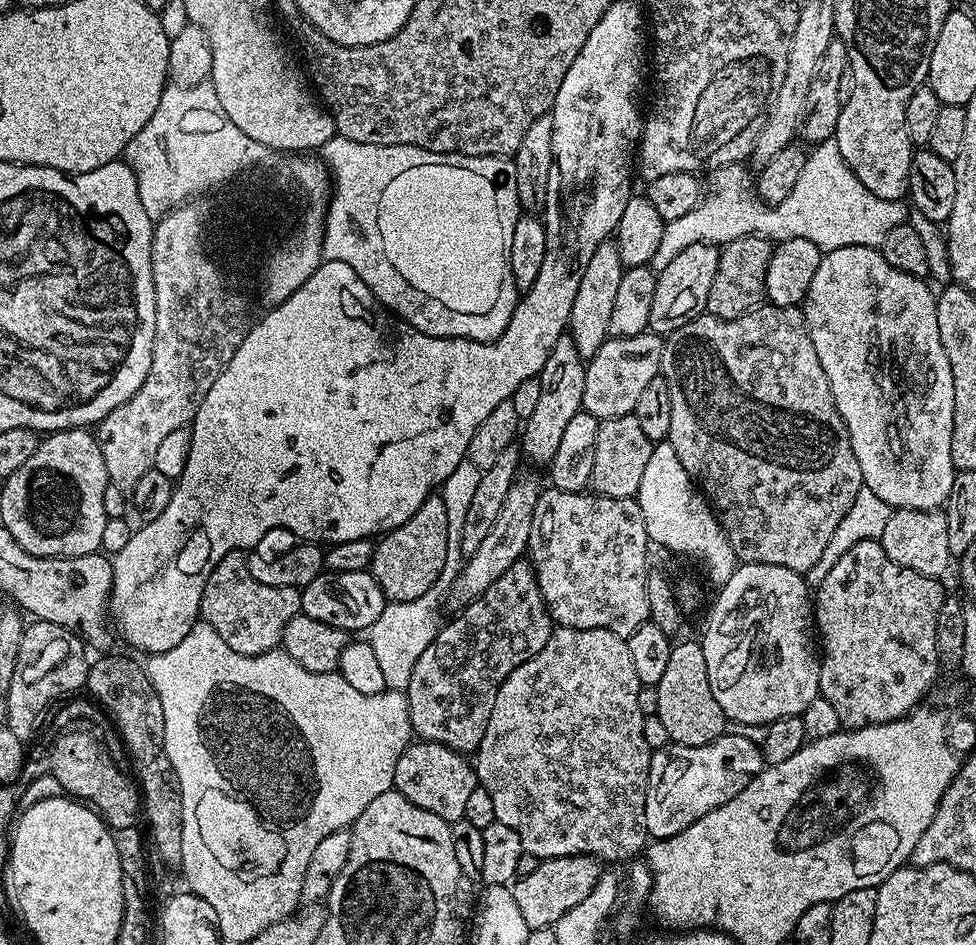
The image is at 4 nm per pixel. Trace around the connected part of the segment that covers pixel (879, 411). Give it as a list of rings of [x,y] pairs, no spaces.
[[[842,246],[838,250],[830,250],[821,255],[818,271],[814,273],[810,290],[802,305],[810,342],[814,342],[818,362],[822,362],[822,370],[826,370],[826,382],[830,382],[830,394],[834,394],[834,406],[838,406],[838,414],[842,414],[846,422],[854,458],[858,458],[858,466],[862,466],[864,487],[870,489],[878,498],[882,498],[882,502],[886,502],[894,510],[897,508],[939,509],[947,501],[958,471],[952,464],[950,450],[954,430],[954,374],[950,374],[950,358],[946,358],[946,350],[942,350],[942,338],[938,335],[937,293],[928,289],[928,282],[927,279],[911,276],[902,270],[894,270],[894,266],[890,266],[890,262],[882,258],[879,248]]]

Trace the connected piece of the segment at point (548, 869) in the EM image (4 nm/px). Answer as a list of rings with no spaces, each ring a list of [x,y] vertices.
[[[563,856],[542,860],[538,870],[519,877],[511,885],[511,890],[518,911],[522,913],[522,918],[526,918],[528,929],[553,927],[562,914],[578,906],[578,902],[582,902],[582,898],[594,890],[594,882],[598,882],[601,871],[601,861],[593,856]]]

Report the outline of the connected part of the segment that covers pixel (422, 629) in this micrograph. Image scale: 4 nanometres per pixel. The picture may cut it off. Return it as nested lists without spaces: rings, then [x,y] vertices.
[[[442,572],[434,586],[411,602],[389,601],[385,603],[378,621],[368,629],[368,641],[381,667],[385,687],[389,691],[407,691],[414,665],[422,656],[422,651],[433,641],[440,629],[438,604],[452,588],[455,572]]]

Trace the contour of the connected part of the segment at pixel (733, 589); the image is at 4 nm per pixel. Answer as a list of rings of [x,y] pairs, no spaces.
[[[766,563],[740,564],[727,582],[719,587],[718,596],[710,610],[708,624],[701,635],[703,654],[706,659],[707,673],[710,677],[710,688],[714,698],[721,706],[722,712],[729,721],[746,723],[748,725],[769,725],[778,718],[803,715],[807,706],[819,697],[820,693],[820,662],[818,648],[815,640],[815,613],[812,601],[812,592],[807,584],[807,579],[799,572],[790,570],[789,567],[774,566]]]

